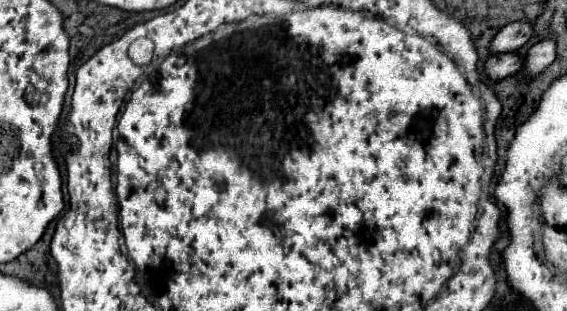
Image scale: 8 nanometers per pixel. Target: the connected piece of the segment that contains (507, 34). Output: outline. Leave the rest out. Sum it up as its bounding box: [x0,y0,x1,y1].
[491,21,535,53]

